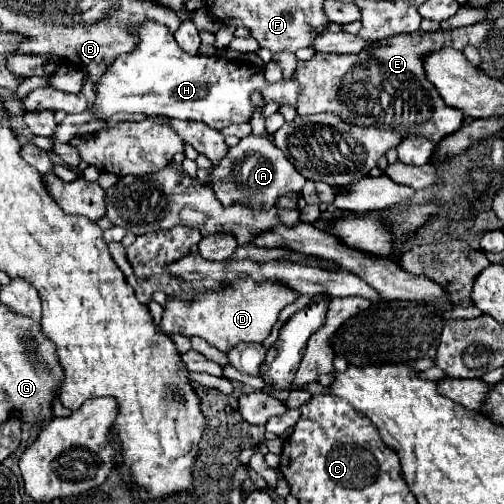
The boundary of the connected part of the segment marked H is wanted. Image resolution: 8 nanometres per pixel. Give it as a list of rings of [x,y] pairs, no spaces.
[[[143,23],[137,33],[139,43],[135,51],[119,55],[95,85],[95,111],[101,117],[125,111],[203,121],[213,129],[225,129],[233,123],[247,123],[253,117],[257,109],[251,101],[253,91],[259,91],[265,103],[275,101],[279,107],[297,107],[299,83],[295,81],[295,75],[269,83],[263,75],[263,67],[259,65],[225,61],[223,57],[189,57],[183,49],[179,49],[169,29],[157,23]]]

